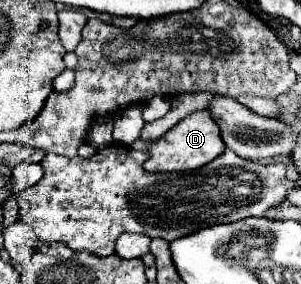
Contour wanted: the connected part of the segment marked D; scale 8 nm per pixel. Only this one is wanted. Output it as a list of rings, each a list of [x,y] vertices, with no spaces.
[[[207,111],[191,113],[189,117],[185,117],[181,123],[177,123],[173,129],[169,129],[157,141],[137,139],[131,147],[149,153],[149,159],[145,161],[145,171],[149,171],[149,173],[155,173],[155,171],[193,171],[193,169],[207,165],[209,161],[213,161],[215,157],[219,157],[225,151],[225,143],[221,141],[219,127]]]

